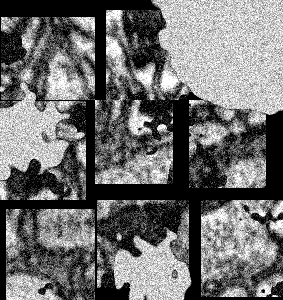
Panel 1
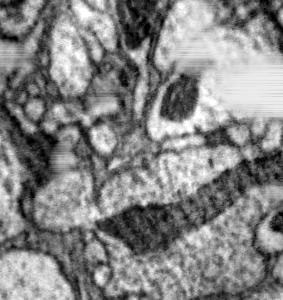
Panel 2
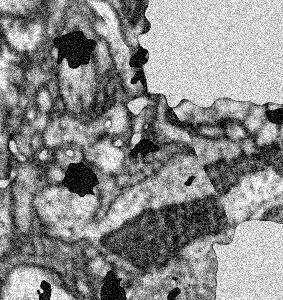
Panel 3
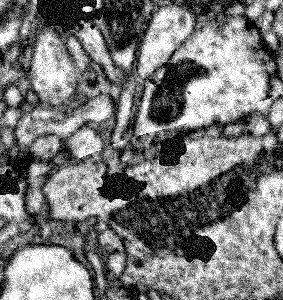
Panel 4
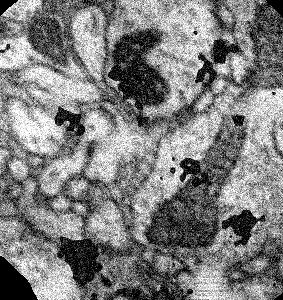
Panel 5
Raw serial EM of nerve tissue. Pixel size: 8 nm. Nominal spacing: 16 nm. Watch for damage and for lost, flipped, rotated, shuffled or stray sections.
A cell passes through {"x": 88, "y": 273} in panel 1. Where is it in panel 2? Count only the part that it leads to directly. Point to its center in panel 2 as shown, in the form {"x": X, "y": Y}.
{"x": 95, "y": 253}

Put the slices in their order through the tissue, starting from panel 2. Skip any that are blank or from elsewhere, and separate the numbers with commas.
2, 1, 4, 3, 5

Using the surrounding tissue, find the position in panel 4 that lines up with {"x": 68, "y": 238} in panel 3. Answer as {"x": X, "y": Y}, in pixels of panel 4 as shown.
{"x": 76, "y": 215}

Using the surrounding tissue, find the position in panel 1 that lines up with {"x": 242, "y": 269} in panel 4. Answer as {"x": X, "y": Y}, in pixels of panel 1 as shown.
{"x": 231, "y": 247}

